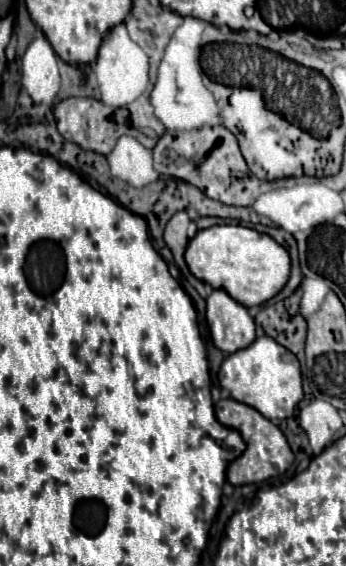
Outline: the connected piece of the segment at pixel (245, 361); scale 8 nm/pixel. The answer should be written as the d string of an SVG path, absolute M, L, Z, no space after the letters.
M267 335L257 337L249 347L227 355L227 359L221 363L217 379L235 401L257 409L263 417L271 421L291 417L295 405L303 399L301 369L297 357Z

